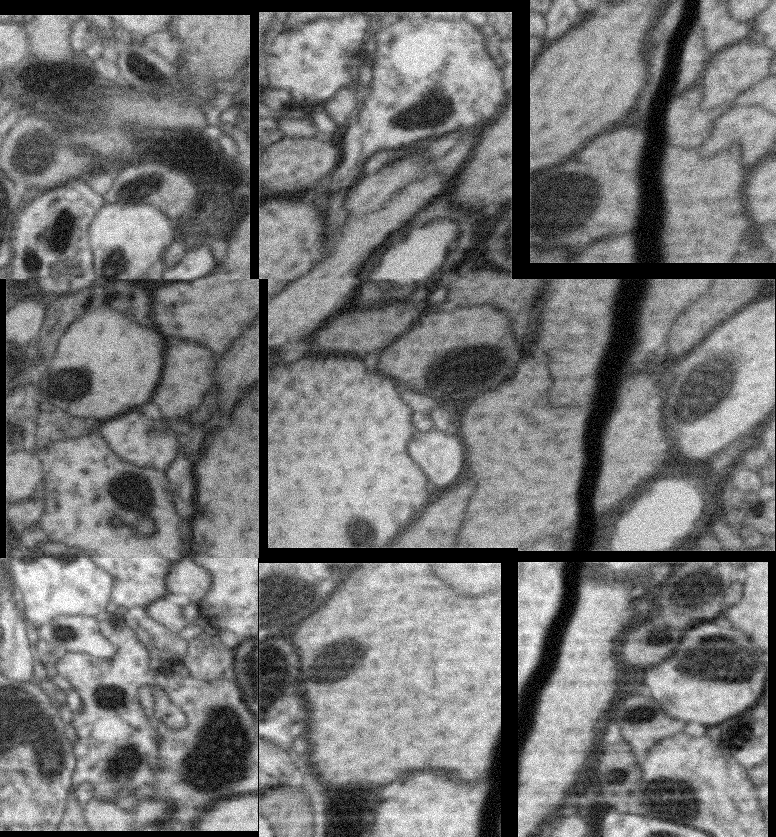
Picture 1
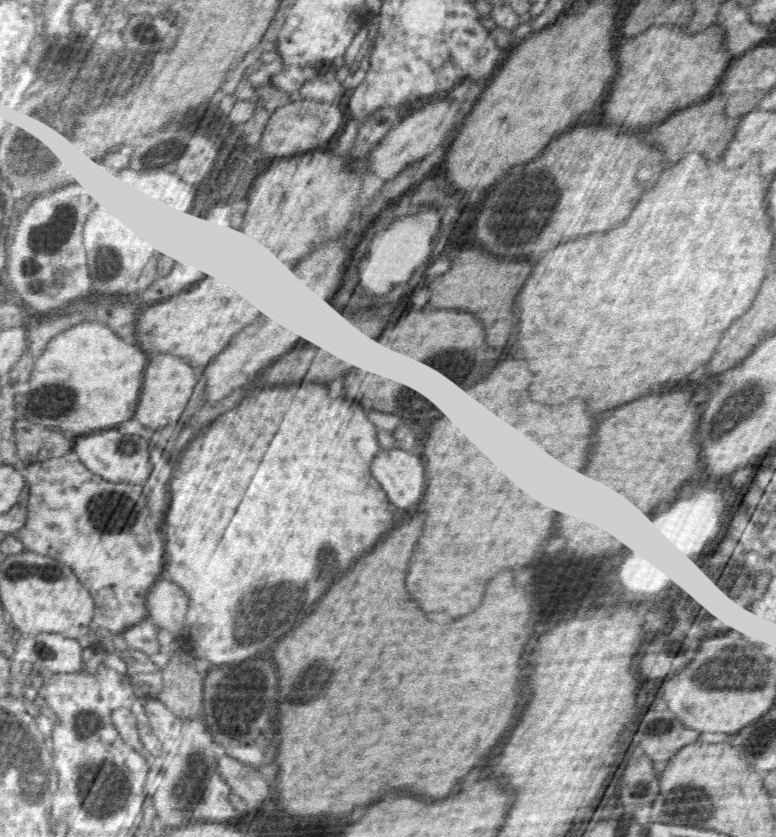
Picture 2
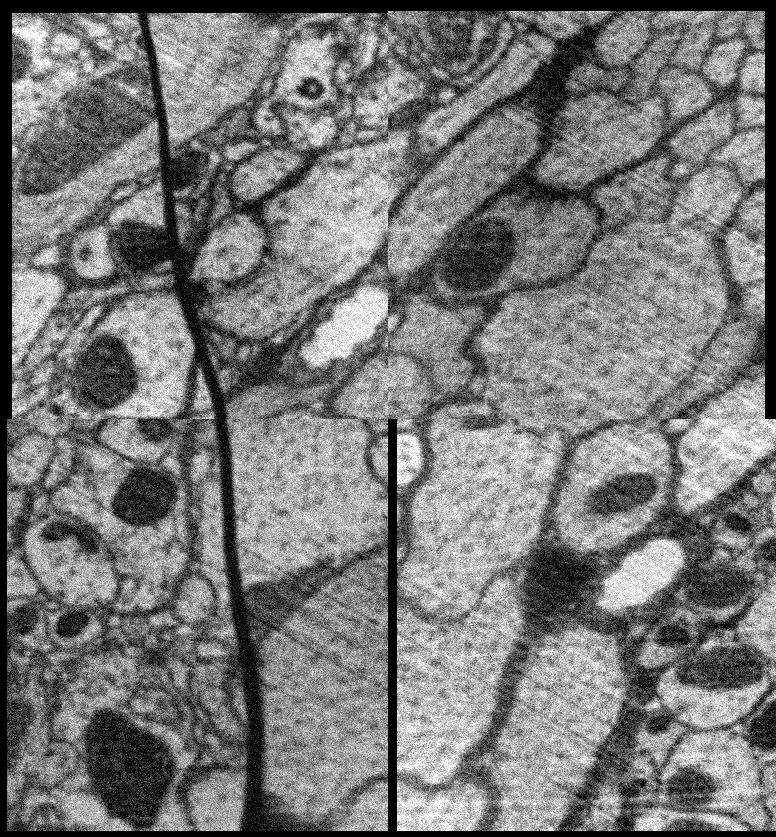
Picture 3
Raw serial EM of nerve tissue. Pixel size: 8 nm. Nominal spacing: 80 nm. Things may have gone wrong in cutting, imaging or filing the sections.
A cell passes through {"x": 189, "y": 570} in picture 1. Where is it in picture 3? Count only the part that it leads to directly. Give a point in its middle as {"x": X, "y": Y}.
{"x": 194, "y": 603}

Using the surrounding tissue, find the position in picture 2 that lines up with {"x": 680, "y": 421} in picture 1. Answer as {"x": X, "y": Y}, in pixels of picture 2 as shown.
{"x": 719, "y": 427}

